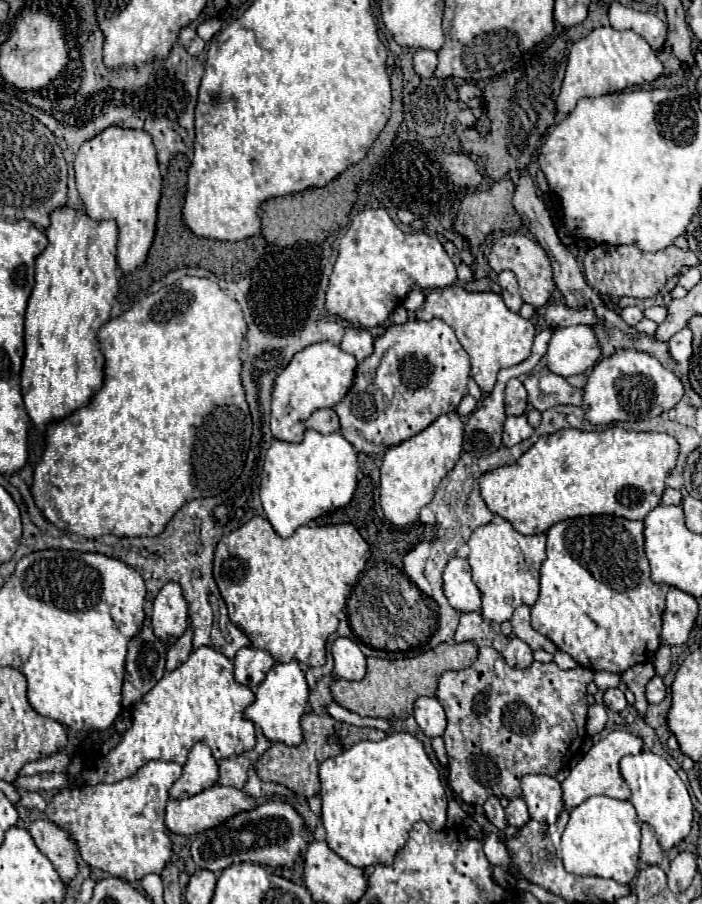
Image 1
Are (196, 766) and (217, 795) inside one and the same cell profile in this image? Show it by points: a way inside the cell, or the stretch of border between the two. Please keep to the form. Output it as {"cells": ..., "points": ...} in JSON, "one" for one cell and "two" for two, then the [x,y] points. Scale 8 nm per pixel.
{"cells":"two","points":[[171,799],[185,800],[218,783]]}

